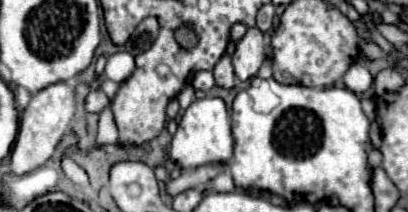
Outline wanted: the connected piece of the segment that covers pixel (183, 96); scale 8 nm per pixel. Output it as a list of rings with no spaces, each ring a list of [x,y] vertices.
[[[191,85],[186,86],[177,96],[178,103],[182,110],[186,110],[195,99],[195,90]]]

